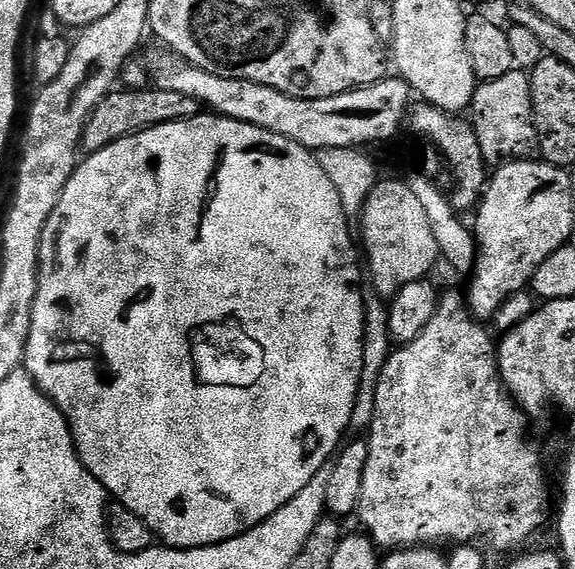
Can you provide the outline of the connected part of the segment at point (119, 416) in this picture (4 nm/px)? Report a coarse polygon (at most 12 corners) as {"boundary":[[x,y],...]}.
{"boundary":[[210,111],[84,156],[25,368],[164,546],[336,456],[361,253]]}

